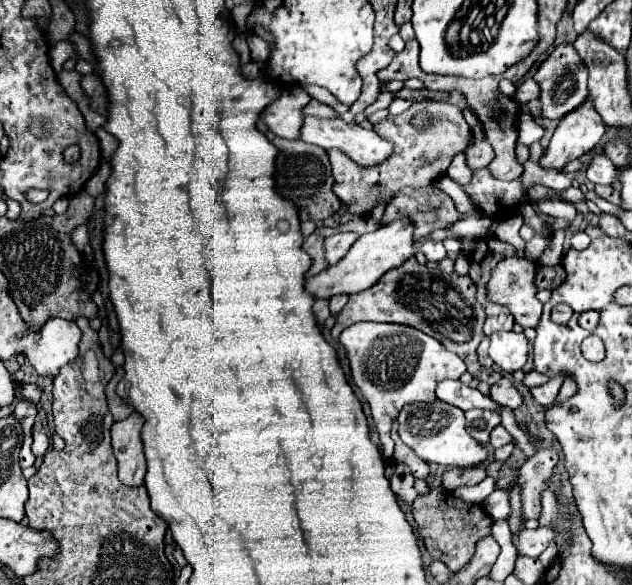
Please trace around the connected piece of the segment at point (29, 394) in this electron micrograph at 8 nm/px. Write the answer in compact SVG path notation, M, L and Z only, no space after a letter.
M16 382L16 390L20 390L20 396L22 396L22 400L28 400L28 402L32 402L32 404L38 404L36 400L40 398L40 388L38 388L37 384L18 384Z

